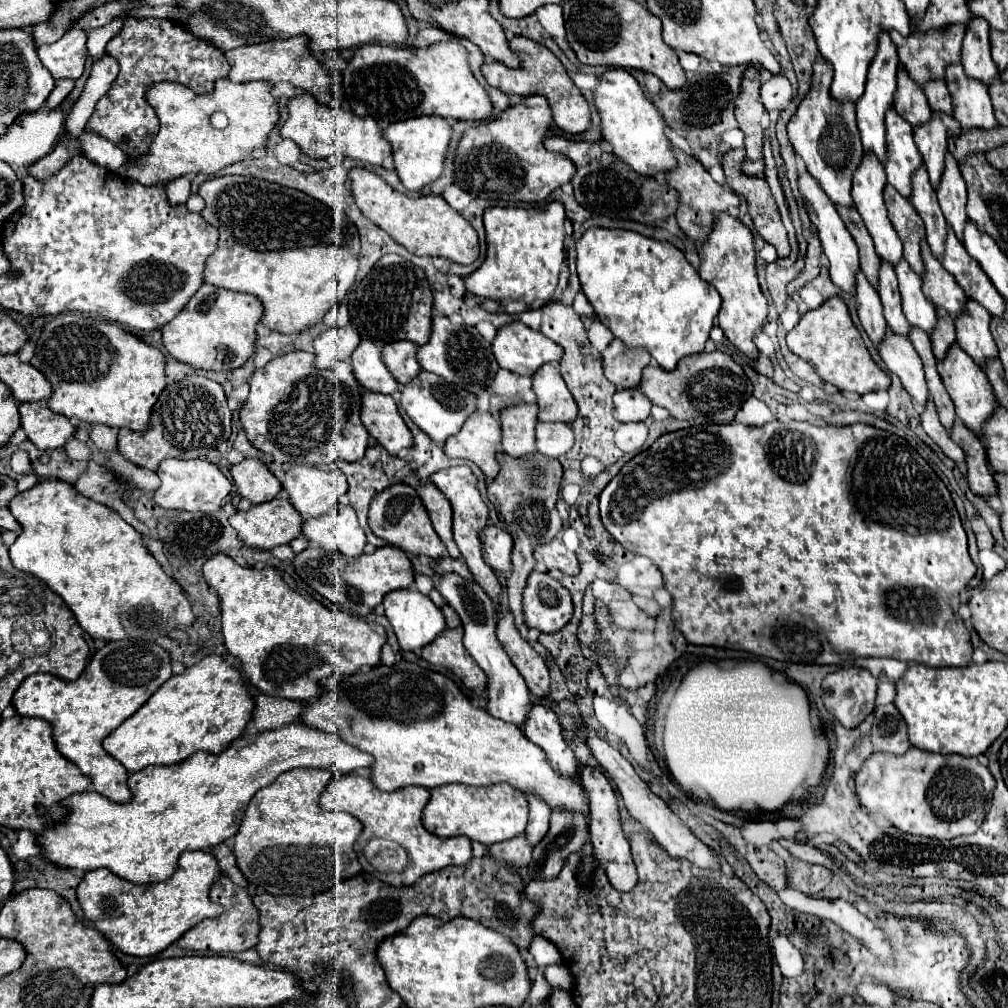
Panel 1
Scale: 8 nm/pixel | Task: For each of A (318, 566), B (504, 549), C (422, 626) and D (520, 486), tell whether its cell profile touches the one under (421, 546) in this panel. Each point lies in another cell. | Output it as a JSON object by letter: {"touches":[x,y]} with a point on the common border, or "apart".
{"A":{"touches":[397,547]},"B":"apart","C":"apart","D":"apart"}

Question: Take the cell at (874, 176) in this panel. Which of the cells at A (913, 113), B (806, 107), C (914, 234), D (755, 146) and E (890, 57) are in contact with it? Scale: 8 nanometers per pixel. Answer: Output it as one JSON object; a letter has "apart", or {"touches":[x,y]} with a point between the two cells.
{"A":"apart","B":{"touches":[852,179]},"C":{"touches":[891,221]},"D":"apart","E":{"touches":[874,155]}}

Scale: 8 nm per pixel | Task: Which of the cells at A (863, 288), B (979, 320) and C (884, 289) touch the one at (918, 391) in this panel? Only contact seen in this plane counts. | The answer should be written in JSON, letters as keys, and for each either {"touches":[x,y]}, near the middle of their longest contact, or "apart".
{"A":{"touches":[884,337]},"B":"apart","C":{"touches":[898,333]}}

